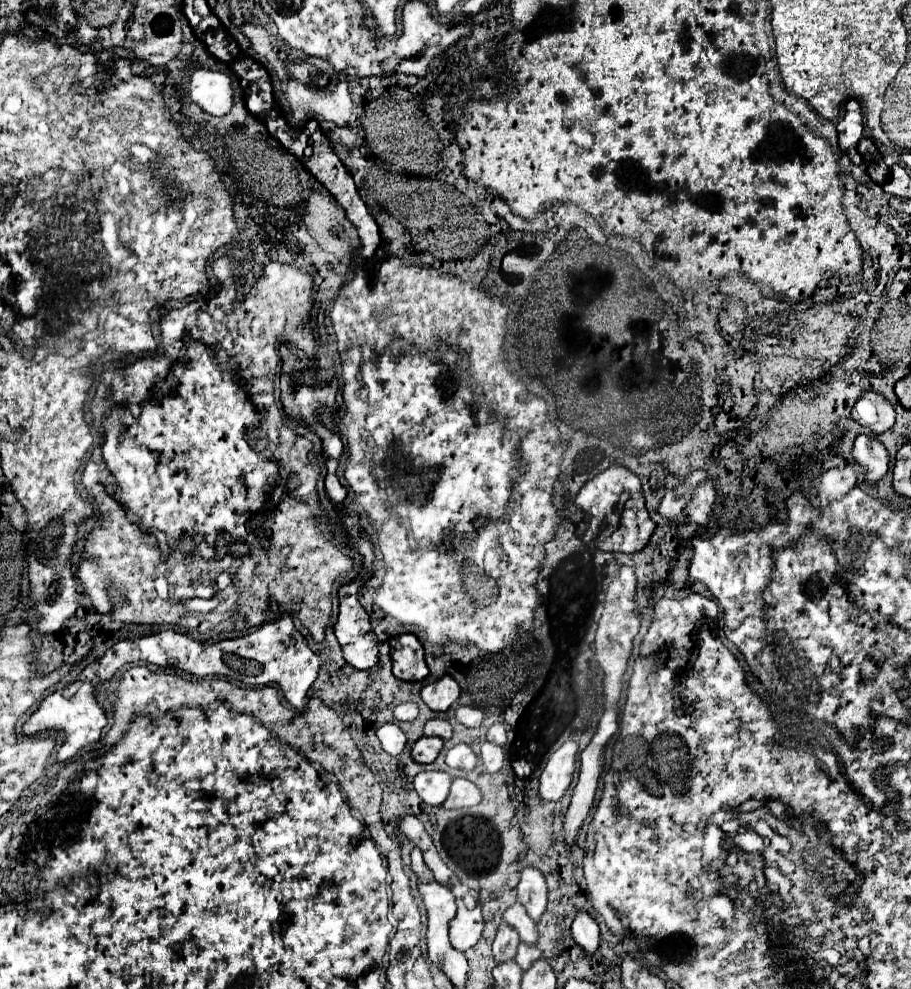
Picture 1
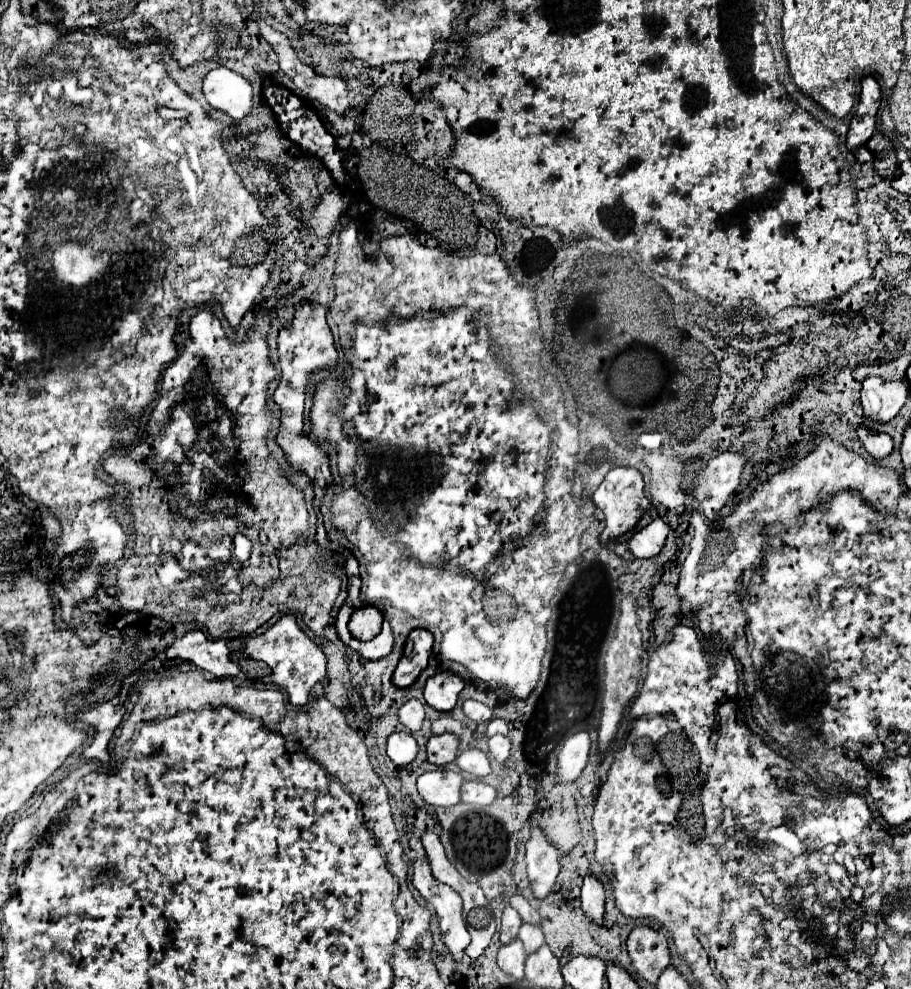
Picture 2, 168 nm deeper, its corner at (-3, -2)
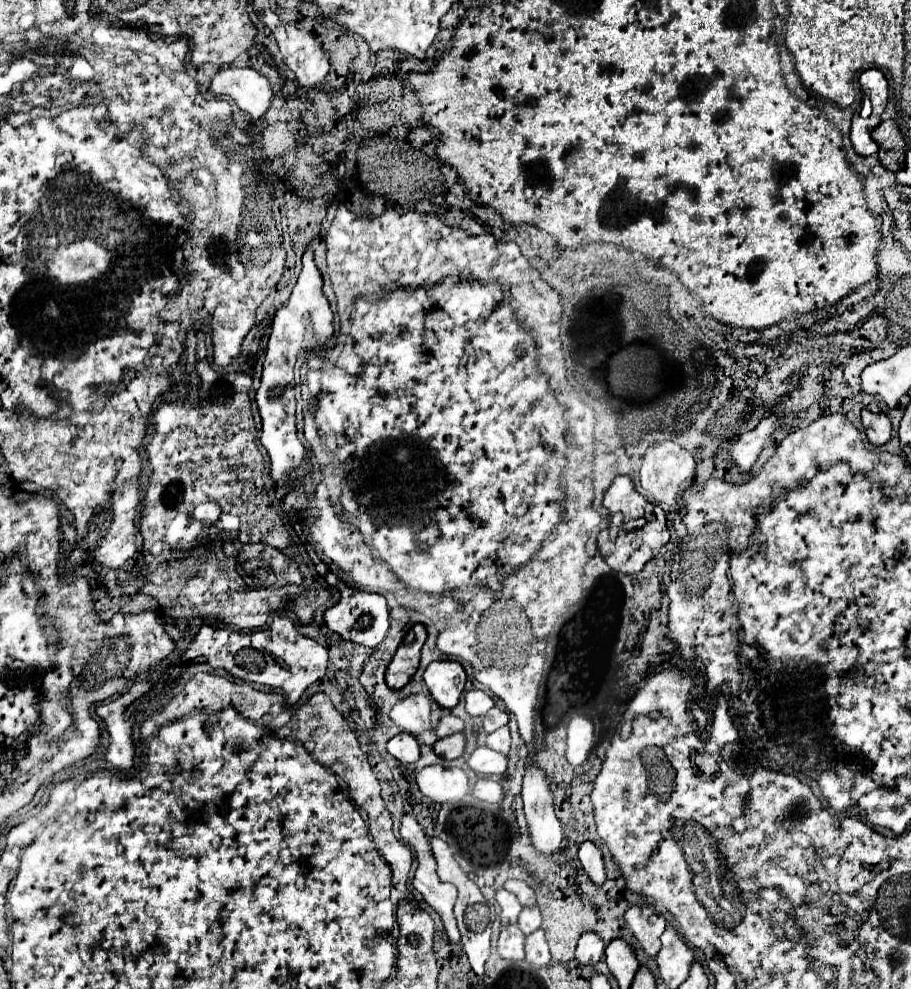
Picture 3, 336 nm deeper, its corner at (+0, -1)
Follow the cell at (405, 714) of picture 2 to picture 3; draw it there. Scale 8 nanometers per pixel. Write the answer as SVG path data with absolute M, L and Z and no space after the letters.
M417 693L417 695L409 695L409 697L405 697L403 701L397 703L391 709L391 719L403 731L415 735L421 743L433 745L437 741L437 737L433 737L429 713L431 713L429 699L421 693Z

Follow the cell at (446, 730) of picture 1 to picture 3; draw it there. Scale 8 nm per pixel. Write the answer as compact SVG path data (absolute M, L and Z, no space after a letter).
M443 715L437 729L435 729L439 739L447 737L447 735L453 735L453 733L459 733L459 731L463 731L463 721L455 715Z

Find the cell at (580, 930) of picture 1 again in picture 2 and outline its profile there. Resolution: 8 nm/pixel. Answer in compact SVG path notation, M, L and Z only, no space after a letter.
M588 872L584 878L580 900L582 900L582 910L586 912L588 918L600 918L602 920L606 892L604 892L602 882L592 872Z

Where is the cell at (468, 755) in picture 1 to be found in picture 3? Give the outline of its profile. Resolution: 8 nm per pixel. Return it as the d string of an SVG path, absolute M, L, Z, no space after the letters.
M477 747L467 759L467 765L481 775L501 775L507 769L507 757L489 747Z

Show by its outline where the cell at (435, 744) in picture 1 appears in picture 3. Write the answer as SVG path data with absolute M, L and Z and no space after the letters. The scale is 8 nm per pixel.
M455 733L443 739L437 739L433 745L435 755L443 757L443 759L457 759L463 755L465 749L465 735L463 733Z

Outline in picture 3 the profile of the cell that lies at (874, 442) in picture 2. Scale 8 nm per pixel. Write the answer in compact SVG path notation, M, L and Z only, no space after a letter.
M871 403L869 407L865 407L861 411L861 421L863 421L863 427L865 427L867 439L875 447L885 445L891 439L891 423L875 403Z

